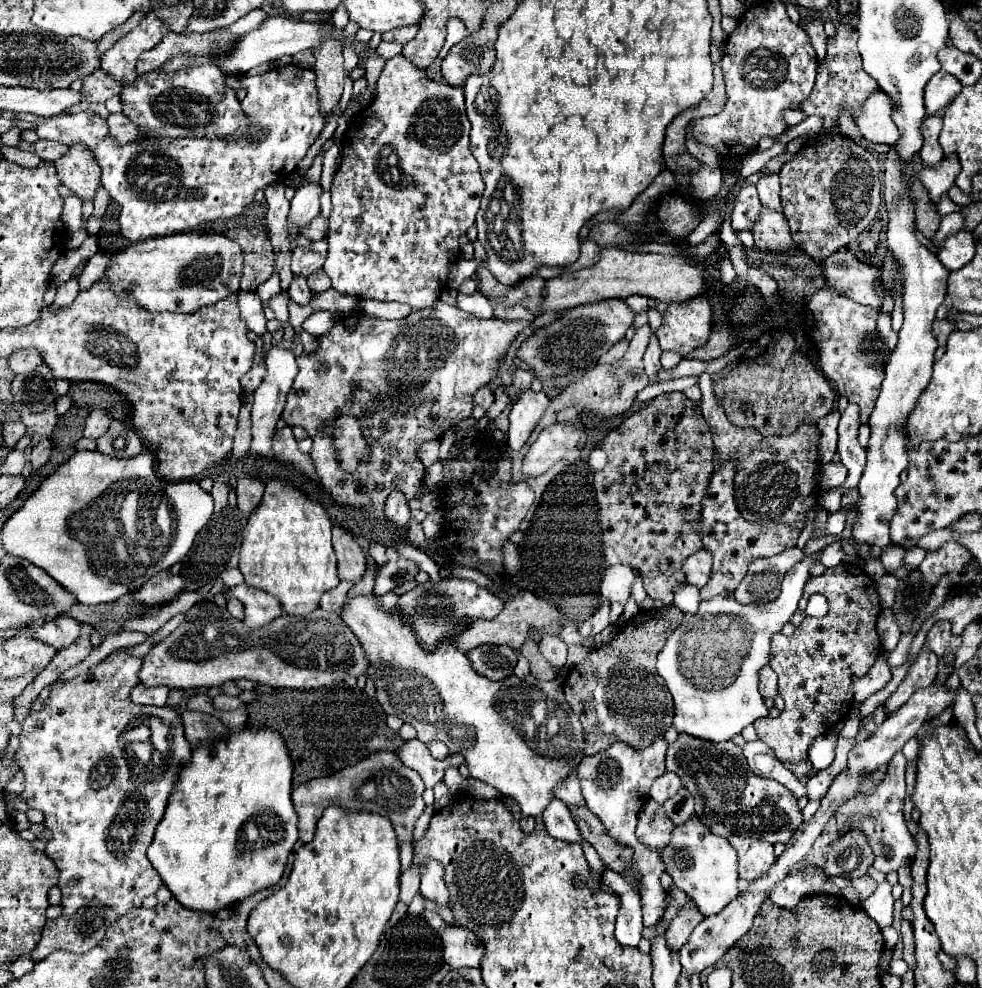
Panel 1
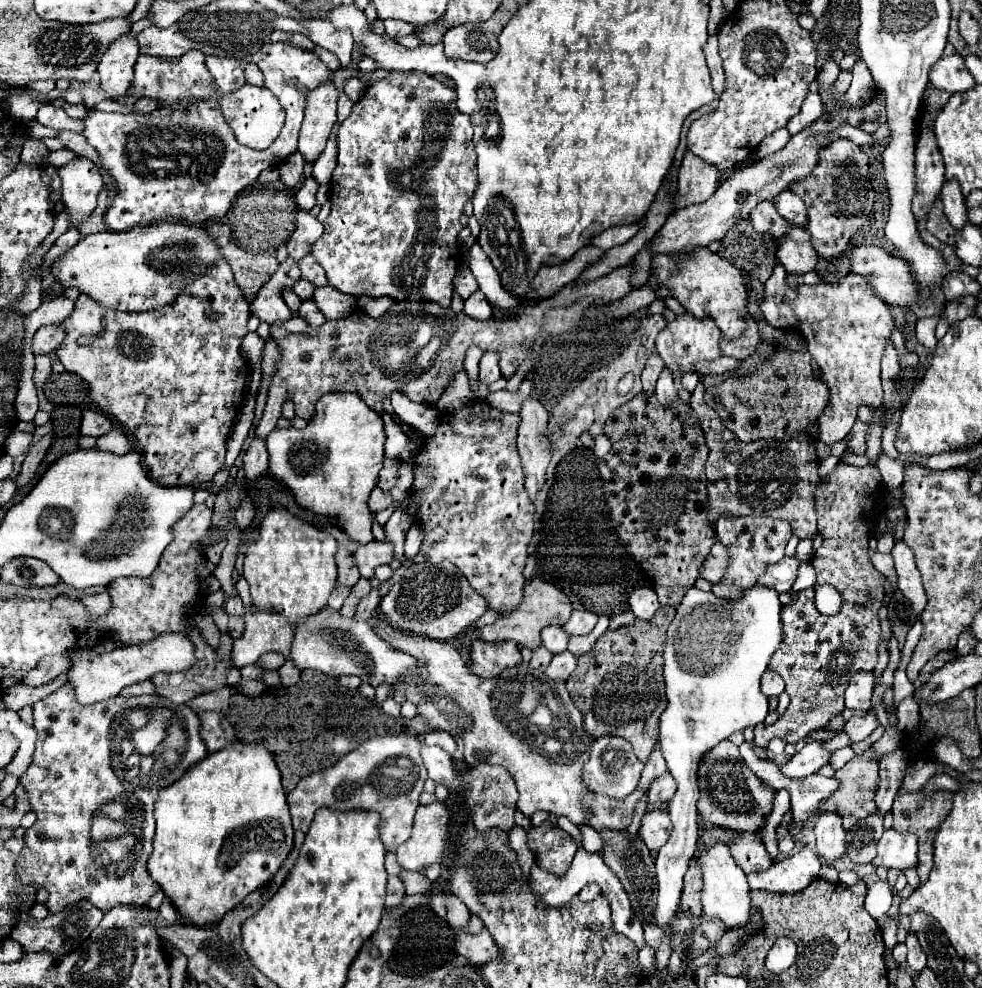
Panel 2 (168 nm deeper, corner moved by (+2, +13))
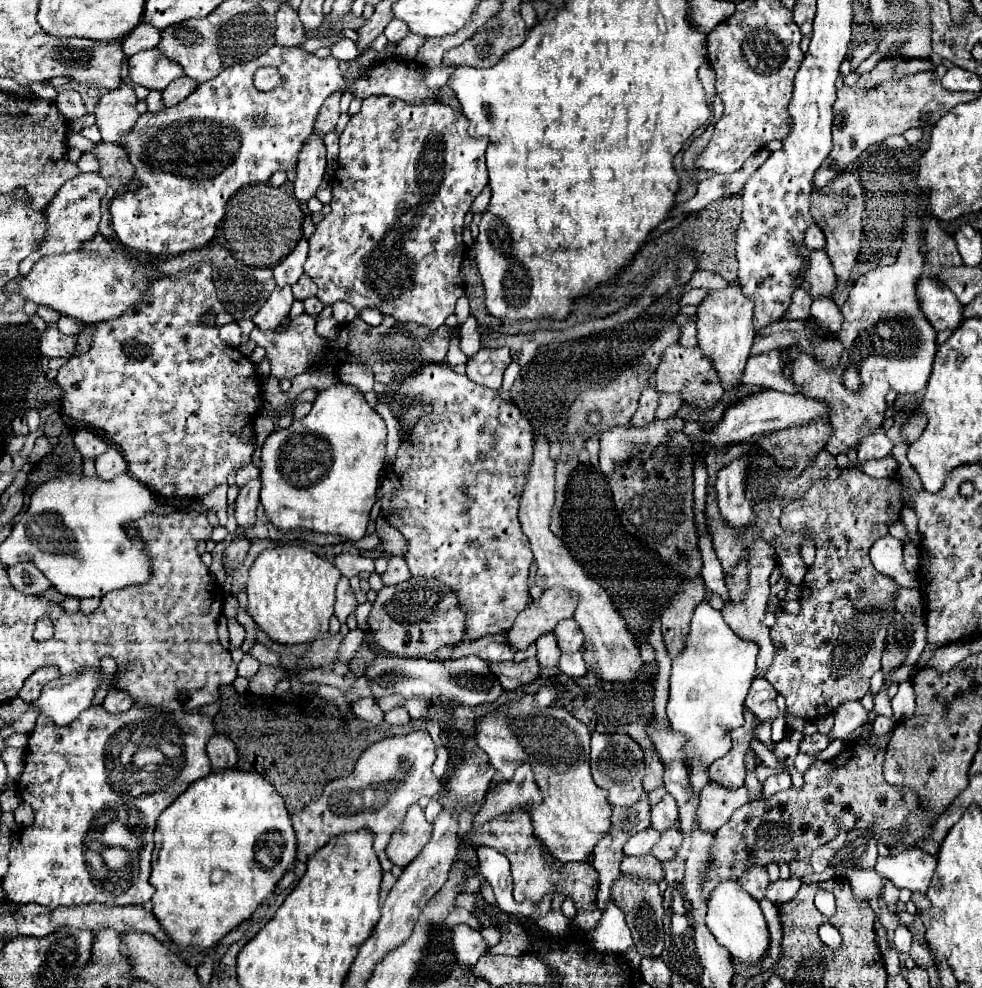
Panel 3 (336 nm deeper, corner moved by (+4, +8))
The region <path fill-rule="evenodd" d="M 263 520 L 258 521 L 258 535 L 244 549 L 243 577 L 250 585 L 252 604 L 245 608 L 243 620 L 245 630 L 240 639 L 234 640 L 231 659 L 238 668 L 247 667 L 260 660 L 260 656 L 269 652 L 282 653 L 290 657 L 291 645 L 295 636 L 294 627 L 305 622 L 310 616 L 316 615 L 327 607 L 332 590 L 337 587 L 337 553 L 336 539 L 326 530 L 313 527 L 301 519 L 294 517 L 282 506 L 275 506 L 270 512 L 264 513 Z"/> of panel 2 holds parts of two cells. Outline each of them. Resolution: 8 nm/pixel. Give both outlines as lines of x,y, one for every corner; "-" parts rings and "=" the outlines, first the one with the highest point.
275,506
273,510
262,516
263,520
258,521
257,538
249,542
244,549
243,577
250,585
251,605
262,611
275,611
284,623
295,627
327,607
328,598
332,590
337,587
335,556
338,545
336,539
327,530
320,530
312,524
297,519
293,513
289,513
282,506
=
250,605
245,608
243,620
246,624
243,636
233,641
234,647
231,654
231,659
236,667
243,668
252,665
260,660
260,656
269,652
282,653
282,655
290,657
295,630
290,624
284,623
275,611
262,611

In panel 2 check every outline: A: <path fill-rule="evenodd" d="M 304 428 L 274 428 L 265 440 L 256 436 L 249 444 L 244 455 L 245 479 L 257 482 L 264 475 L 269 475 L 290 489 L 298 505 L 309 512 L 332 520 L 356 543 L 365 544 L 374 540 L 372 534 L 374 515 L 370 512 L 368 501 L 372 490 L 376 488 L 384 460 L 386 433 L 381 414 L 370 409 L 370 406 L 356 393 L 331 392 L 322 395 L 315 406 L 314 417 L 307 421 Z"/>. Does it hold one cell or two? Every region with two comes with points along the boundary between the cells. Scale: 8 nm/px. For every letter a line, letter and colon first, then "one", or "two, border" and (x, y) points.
A: two, border (265, 440), (268, 456), (267, 474)

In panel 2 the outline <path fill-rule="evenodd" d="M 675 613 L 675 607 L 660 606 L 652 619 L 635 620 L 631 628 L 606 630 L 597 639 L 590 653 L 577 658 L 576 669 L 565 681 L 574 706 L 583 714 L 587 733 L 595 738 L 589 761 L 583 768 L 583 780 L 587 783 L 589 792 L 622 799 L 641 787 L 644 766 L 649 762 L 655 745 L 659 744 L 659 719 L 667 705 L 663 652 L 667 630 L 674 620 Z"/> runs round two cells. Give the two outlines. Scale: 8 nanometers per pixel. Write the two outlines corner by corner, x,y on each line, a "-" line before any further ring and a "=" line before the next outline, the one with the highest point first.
660,606
654,618
635,620
631,628
606,630
596,641
595,647
577,658
576,669
565,681
574,706
583,714
584,727
593,738
615,735
627,739
632,744
634,753
644,764
649,762
655,745
659,744
659,719
666,709
667,700
663,677
664,646
667,630
674,620
676,608
=
605,735
605,737
595,738
592,744
589,761
584,764
583,780
587,783
589,792
622,799
641,787
641,774
644,766
644,762
638,759
632,744
627,739
615,735

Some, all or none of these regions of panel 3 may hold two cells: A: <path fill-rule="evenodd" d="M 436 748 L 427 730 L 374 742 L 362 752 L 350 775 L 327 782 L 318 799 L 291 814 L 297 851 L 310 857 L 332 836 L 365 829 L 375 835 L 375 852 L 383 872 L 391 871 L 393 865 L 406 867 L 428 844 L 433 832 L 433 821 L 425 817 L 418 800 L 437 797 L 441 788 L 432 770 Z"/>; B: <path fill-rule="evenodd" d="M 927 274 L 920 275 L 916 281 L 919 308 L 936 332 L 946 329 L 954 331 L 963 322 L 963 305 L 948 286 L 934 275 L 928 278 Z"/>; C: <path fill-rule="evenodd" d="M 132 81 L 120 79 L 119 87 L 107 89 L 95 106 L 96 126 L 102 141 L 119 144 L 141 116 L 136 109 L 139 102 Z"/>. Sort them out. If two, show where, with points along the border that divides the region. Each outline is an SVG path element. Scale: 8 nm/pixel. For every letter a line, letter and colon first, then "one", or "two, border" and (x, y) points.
A: two, border (417, 803), (412, 803), (406, 809), (403, 823), (386, 845), (385, 853), (393, 864)
B: one
C: one

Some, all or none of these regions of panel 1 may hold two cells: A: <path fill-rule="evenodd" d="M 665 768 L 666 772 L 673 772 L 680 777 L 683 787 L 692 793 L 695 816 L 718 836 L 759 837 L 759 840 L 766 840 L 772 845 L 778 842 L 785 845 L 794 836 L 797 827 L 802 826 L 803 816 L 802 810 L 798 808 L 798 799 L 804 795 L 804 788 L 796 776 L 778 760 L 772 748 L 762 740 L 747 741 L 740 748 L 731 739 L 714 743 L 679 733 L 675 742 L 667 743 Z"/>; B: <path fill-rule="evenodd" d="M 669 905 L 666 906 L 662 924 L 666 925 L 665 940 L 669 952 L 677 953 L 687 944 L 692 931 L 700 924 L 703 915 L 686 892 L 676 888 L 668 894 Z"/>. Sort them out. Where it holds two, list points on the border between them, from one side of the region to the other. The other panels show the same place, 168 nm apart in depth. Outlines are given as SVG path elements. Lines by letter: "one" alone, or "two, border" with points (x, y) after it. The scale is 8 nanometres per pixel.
A: two, border (743, 748), (742, 754), (744, 759), (753, 771), (758, 775), (775, 779), (797, 799)
B: two, border (690, 901), (677, 913), (665, 924)

